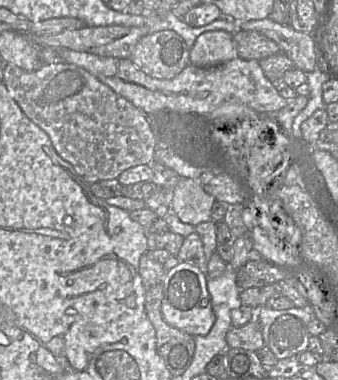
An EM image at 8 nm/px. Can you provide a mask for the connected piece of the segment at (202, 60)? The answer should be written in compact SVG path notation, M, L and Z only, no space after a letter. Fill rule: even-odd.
M224 30L202 33L190 49L190 63L201 68L216 67L237 57L233 34Z

